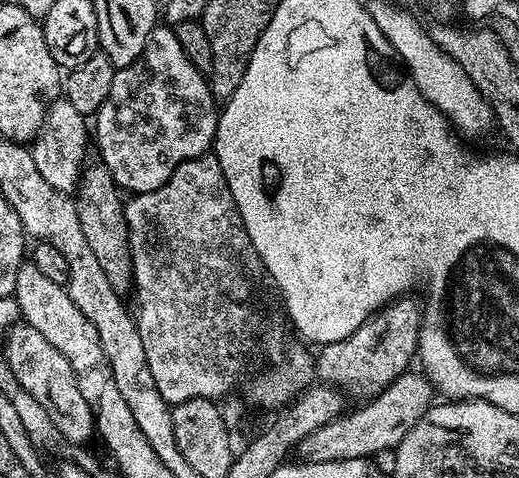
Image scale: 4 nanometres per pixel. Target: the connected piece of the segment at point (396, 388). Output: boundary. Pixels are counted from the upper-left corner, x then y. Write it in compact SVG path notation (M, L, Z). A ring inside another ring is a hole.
M406 370L395 378L395 382L378 392L362 408L354 412L346 411L336 420L319 426L311 434L307 434L299 445L300 459L305 462L335 462L336 460L363 460L374 458L380 452L388 453L396 449L397 443L404 438L423 418L423 414L434 403L435 389L429 383L429 377L420 371Z

